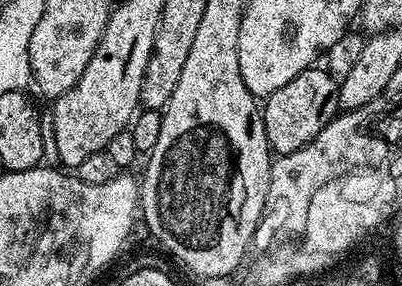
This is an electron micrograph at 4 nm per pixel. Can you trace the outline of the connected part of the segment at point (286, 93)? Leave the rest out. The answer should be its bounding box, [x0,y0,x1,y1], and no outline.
[262,67,340,155]

